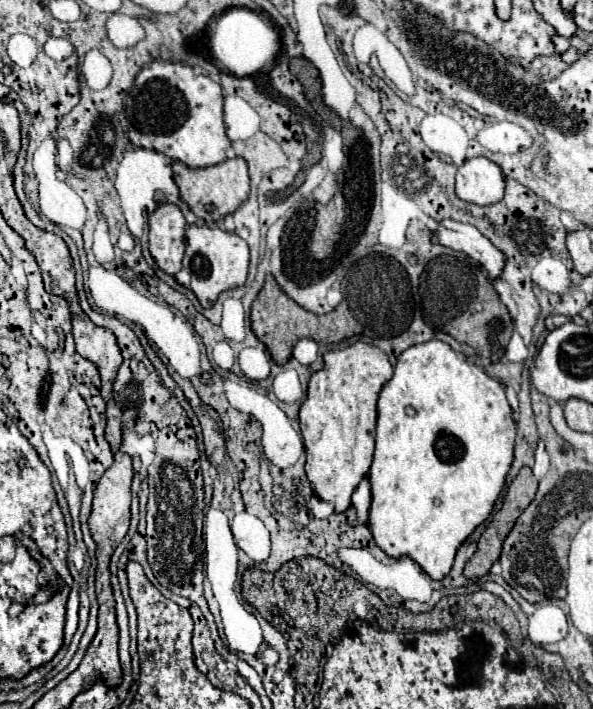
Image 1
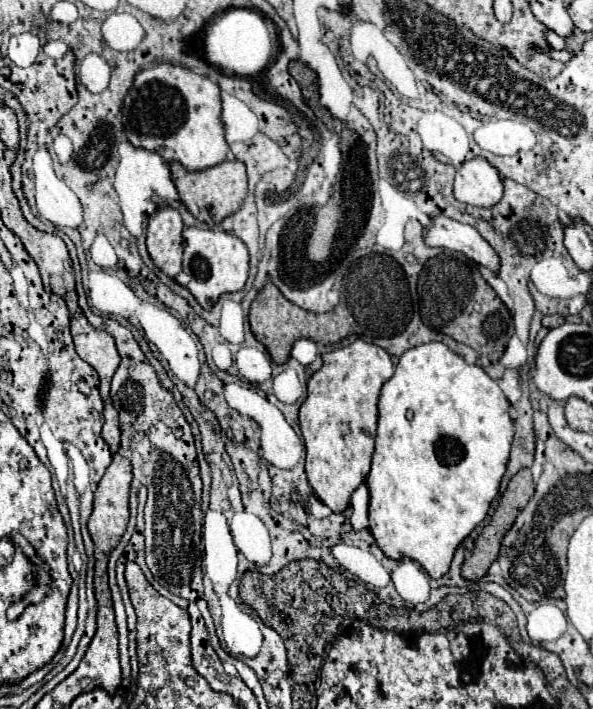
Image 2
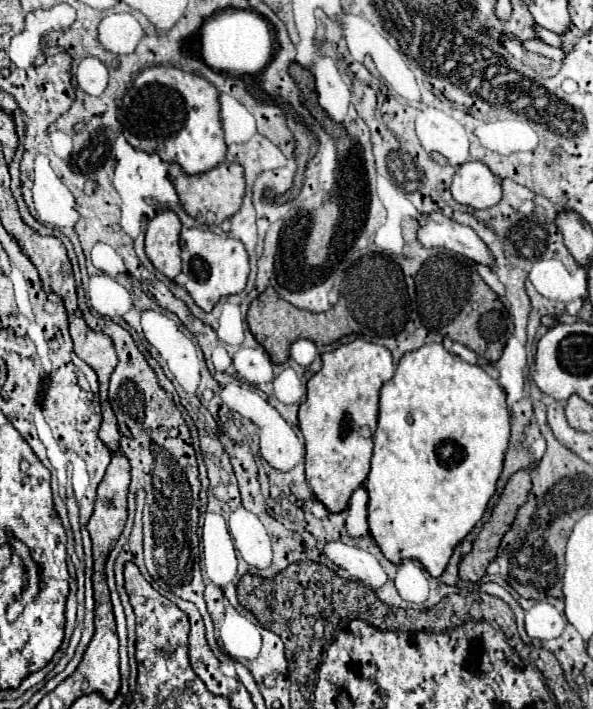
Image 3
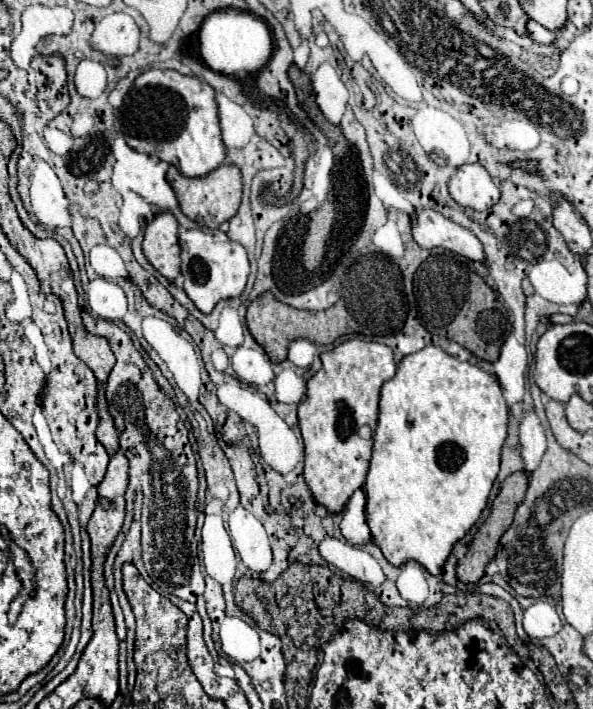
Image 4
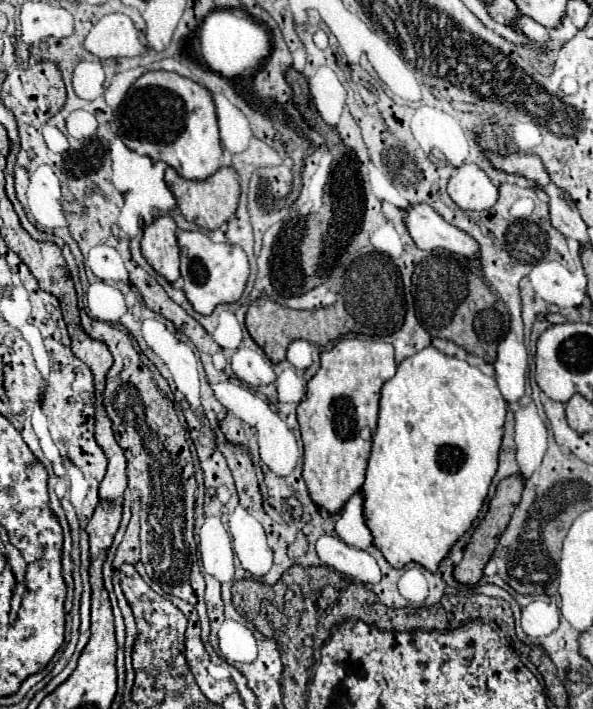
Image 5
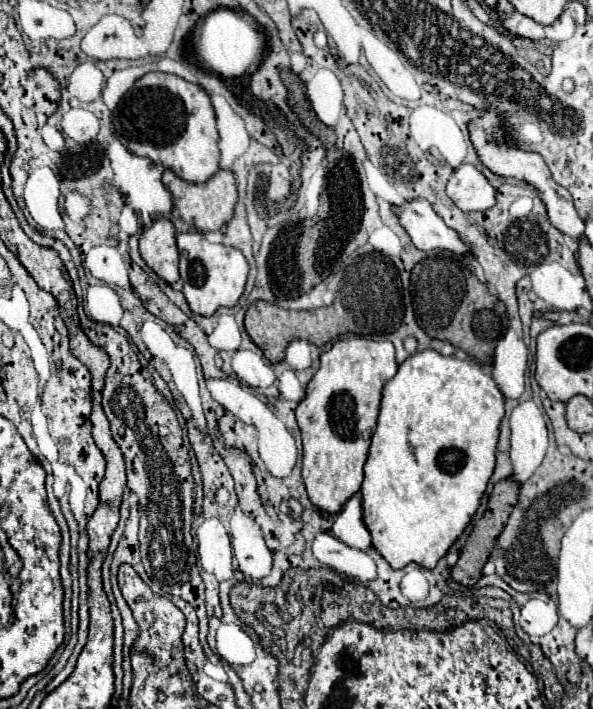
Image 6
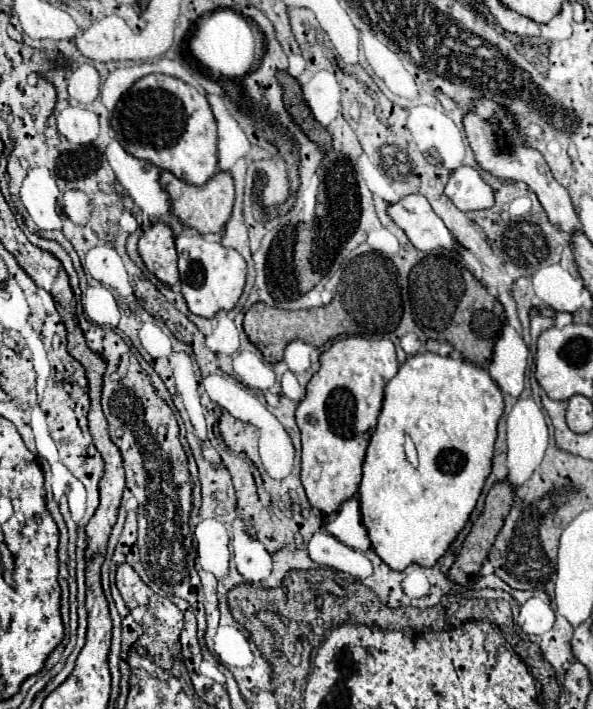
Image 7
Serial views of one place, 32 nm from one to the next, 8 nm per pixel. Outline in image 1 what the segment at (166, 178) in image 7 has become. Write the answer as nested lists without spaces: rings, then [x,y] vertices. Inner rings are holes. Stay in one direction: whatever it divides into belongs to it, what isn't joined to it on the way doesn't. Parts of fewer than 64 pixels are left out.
[[[244,158],[224,160],[208,168],[188,168],[186,164],[174,162],[172,170],[174,170],[174,182],[180,188],[180,198],[190,206],[190,210],[196,216],[204,218],[208,224],[224,218],[226,214],[232,214],[248,198],[250,192],[248,164]]]

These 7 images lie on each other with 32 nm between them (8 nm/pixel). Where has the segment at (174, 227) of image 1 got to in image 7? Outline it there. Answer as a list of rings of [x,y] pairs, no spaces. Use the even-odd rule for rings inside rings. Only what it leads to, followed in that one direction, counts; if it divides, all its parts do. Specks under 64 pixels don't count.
[[[156,222],[150,228],[146,228],[138,242],[138,252],[156,278],[160,278],[164,284],[174,286],[178,284],[178,256],[174,246],[174,234],[172,228],[164,222]]]

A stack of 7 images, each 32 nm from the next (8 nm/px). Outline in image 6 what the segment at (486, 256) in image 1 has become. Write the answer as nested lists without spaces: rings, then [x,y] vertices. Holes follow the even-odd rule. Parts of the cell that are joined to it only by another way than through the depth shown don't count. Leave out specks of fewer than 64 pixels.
[[[418,198],[396,208],[400,224],[412,238],[414,246],[420,250],[450,250],[456,254],[470,254],[470,244],[432,210],[432,206]]]

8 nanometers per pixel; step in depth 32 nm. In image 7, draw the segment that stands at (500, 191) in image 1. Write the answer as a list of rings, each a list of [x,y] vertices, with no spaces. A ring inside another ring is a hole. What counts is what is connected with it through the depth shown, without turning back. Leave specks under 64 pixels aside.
[[[460,166],[450,174],[450,180],[446,184],[446,196],[462,212],[486,210],[494,206],[494,190],[472,166]]]

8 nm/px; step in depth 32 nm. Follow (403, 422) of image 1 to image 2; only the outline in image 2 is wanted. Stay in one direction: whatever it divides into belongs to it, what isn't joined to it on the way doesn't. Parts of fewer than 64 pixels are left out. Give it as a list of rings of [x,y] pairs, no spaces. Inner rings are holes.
[[[428,342],[414,346],[406,350],[394,370],[394,376],[382,386],[380,392],[380,402],[378,402],[378,430],[374,437],[374,458],[372,458],[372,470],[366,478],[368,488],[370,488],[370,532],[378,544],[378,548],[392,560],[400,558],[412,558],[420,562],[420,566],[432,576],[432,578],[442,578],[450,570],[452,556],[460,542],[488,516],[492,500],[498,496],[502,476],[508,466],[508,456],[510,456],[510,446],[514,440],[514,422],[510,418],[510,404],[500,390],[498,382],[492,380],[480,366],[468,364],[460,354],[452,352],[446,344],[442,342]]]

